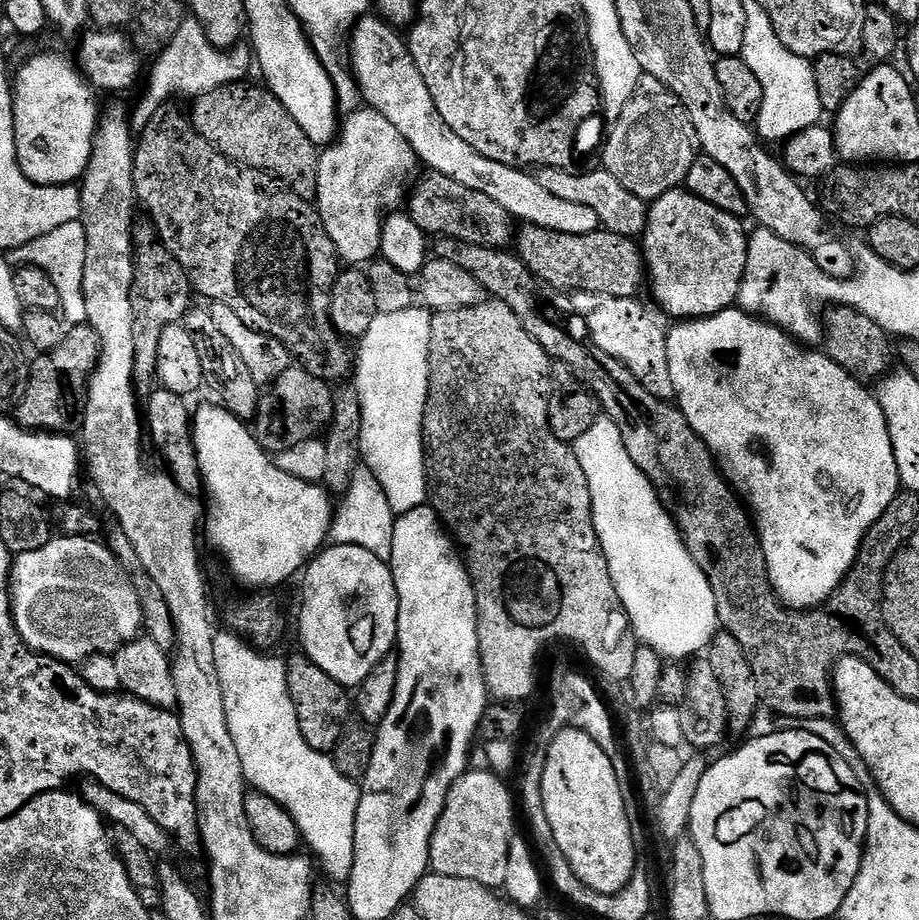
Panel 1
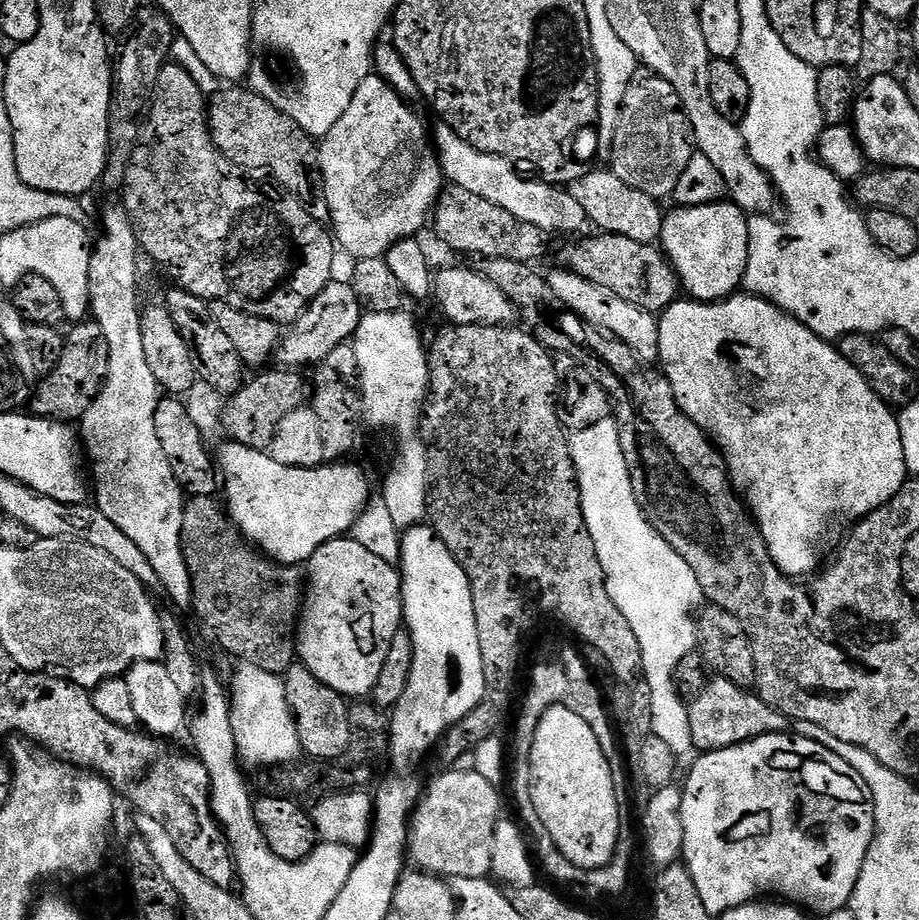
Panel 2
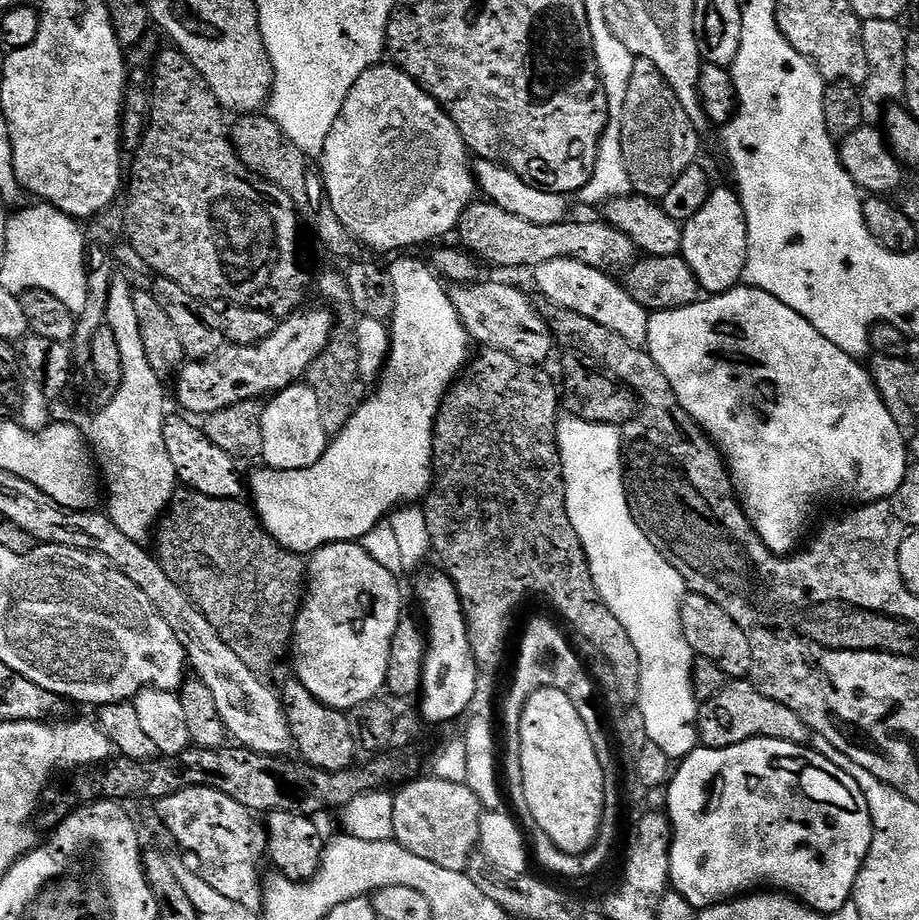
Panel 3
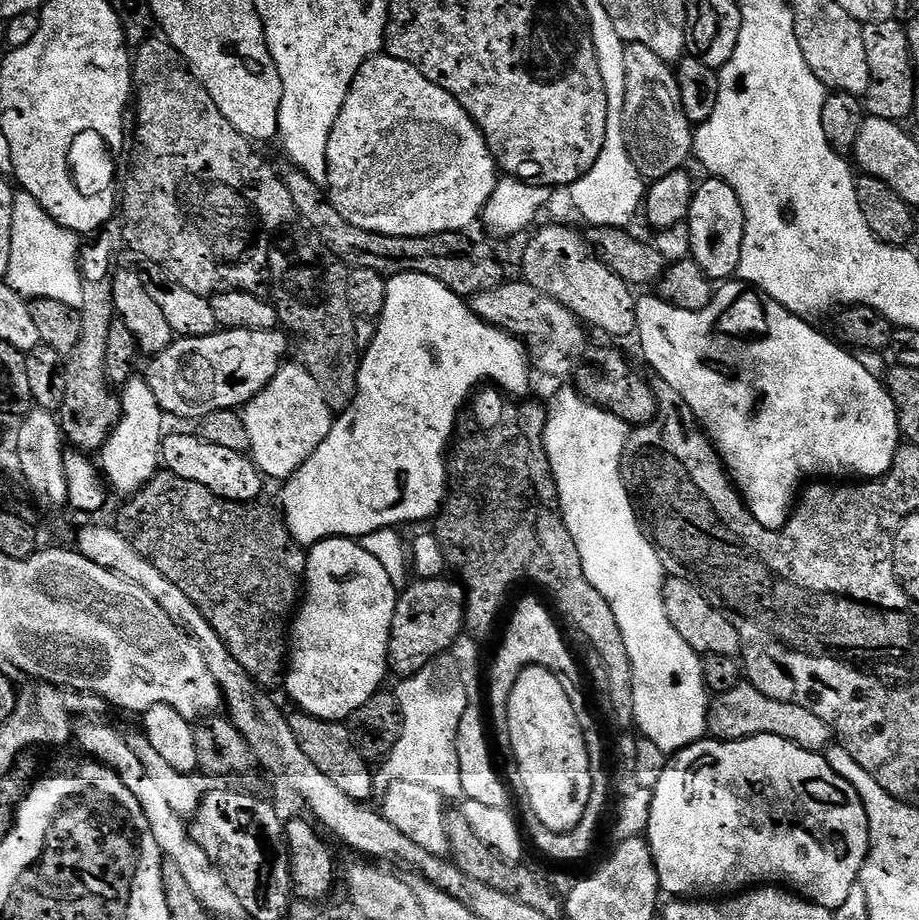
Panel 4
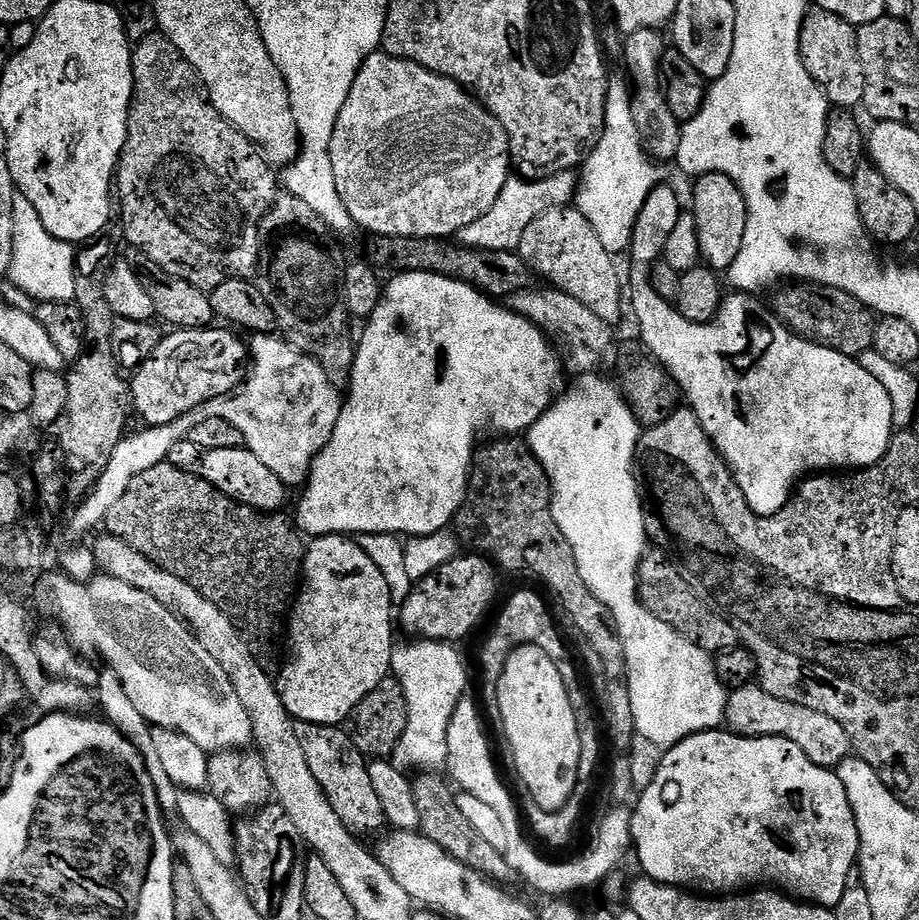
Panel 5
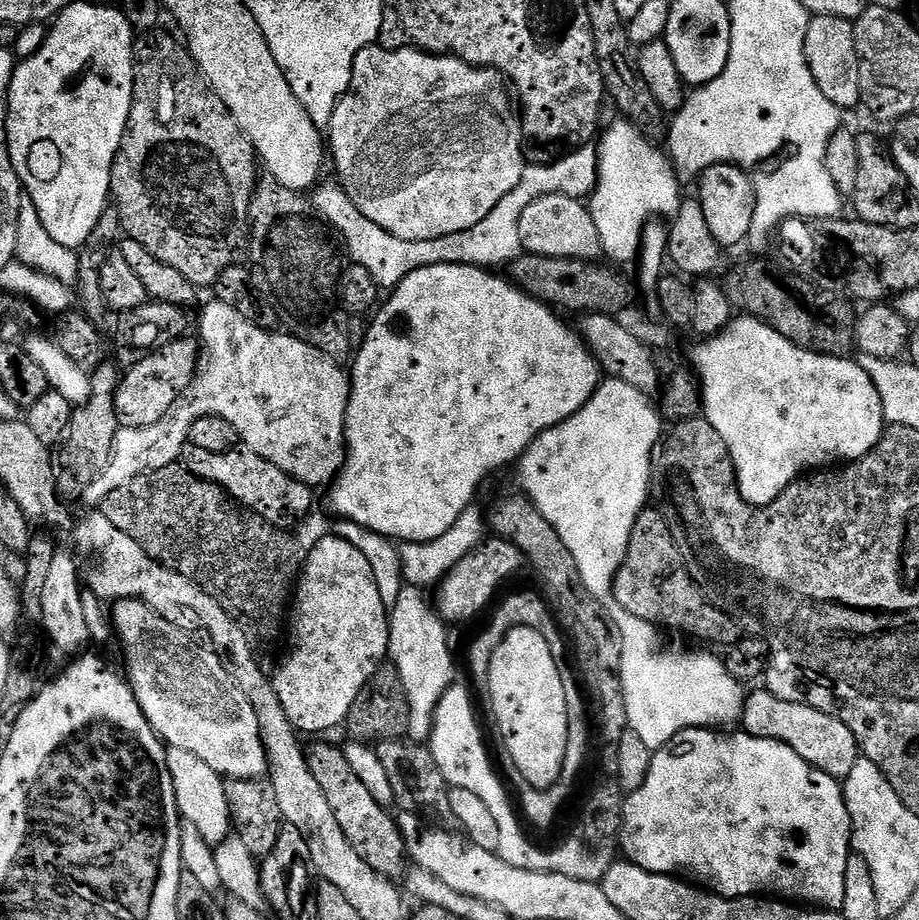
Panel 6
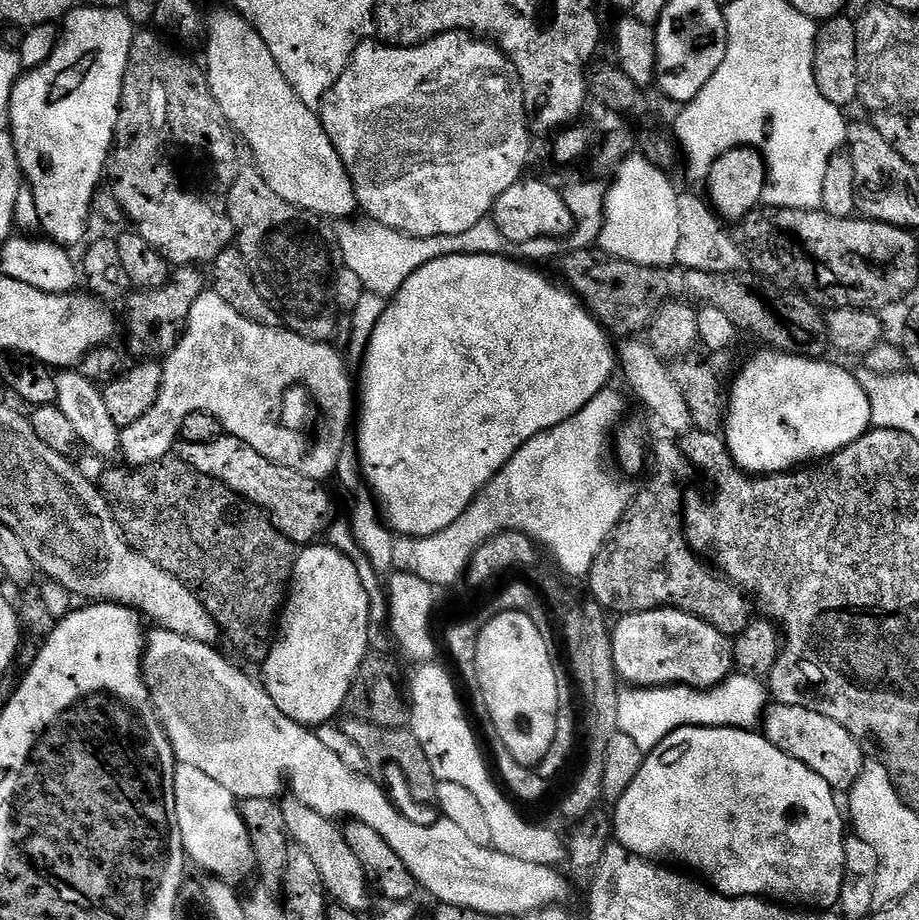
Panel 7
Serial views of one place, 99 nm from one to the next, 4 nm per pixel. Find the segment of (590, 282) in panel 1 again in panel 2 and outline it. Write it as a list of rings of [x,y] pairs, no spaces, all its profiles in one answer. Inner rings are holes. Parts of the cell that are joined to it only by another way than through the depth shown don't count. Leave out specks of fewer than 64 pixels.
[[[609,232],[595,235],[585,235],[583,238],[580,238],[585,238],[585,240],[578,241],[576,248],[562,249],[559,267],[573,272],[578,278],[586,278],[586,282],[594,282],[594,286],[602,286],[602,290],[610,290],[610,294],[618,294],[618,298],[630,302],[630,306],[638,306],[642,310],[653,314],[663,313],[665,308],[676,303],[682,292],[680,279],[676,276],[676,271],[673,270],[667,256],[664,255],[663,251],[656,244],[633,242],[631,238],[615,236]]]

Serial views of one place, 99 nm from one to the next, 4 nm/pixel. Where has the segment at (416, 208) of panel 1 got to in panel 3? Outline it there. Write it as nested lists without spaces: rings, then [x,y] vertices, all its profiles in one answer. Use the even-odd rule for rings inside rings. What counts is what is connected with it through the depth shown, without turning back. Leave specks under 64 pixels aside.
[[[484,198],[469,204],[468,209],[462,214],[458,225],[459,236],[459,243],[477,260],[485,265],[497,264],[500,268],[534,270],[542,266],[542,262],[552,262],[554,258],[570,258],[586,266],[594,266],[600,272],[620,274],[638,259],[636,243],[626,234],[622,234],[622,230],[603,219],[569,218],[561,224],[526,222],[526,218],[518,218],[518,214],[510,214],[502,210],[502,206]]]

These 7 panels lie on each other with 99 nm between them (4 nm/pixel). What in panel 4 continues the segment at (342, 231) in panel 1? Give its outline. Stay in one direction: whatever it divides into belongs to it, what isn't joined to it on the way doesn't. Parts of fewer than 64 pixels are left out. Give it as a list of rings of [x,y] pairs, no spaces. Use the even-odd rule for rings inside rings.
[[[387,54],[371,56],[354,78],[350,90],[346,94],[346,102],[342,102],[342,110],[338,114],[338,122],[334,122],[334,130],[330,130],[330,142],[326,146],[328,159],[328,183],[326,195],[328,203],[346,218],[346,222],[354,222],[354,226],[362,226],[362,230],[370,230],[378,234],[391,236],[429,236],[443,232],[464,232],[472,223],[481,219],[490,194],[496,189],[498,165],[488,149],[484,135],[480,133],[476,123],[466,114],[466,110],[442,86],[434,86],[426,74],[422,74],[410,62],[402,62]]]

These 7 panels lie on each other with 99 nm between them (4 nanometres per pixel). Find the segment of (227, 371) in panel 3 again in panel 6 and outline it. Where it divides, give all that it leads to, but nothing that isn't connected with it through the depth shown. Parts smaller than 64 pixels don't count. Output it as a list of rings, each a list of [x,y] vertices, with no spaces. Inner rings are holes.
[[[181,338],[163,344],[140,360],[132,369],[123,373],[116,392],[117,422],[122,428],[141,428],[154,426],[171,410],[181,396],[188,390],[188,385],[196,379],[198,371],[198,344],[195,339]]]

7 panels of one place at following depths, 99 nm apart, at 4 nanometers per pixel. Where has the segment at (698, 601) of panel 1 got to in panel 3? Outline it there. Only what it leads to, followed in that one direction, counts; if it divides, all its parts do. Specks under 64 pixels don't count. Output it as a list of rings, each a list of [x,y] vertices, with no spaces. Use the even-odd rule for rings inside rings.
[[[568,414],[557,423],[556,444],[560,448],[560,465],[564,471],[566,510],[570,514],[570,522],[574,526],[574,530],[584,547],[584,553],[590,566],[590,574],[594,578],[594,586],[598,590],[602,602],[606,602],[606,606],[610,606],[610,614],[614,614],[614,618],[618,618],[618,622],[622,622],[626,634],[630,634],[630,642],[634,642],[634,650],[638,650],[638,662],[640,663],[640,699],[638,706],[642,710],[642,718],[646,718],[646,730],[650,734],[656,734],[656,732],[699,733],[701,705],[698,703],[694,690],[692,689],[692,662],[694,653],[690,642],[686,642],[684,631],[682,630],[682,622],[680,621],[680,607],[686,595],[686,585],[682,574],[678,574],[678,570],[674,570],[674,566],[670,566],[668,559],[652,545],[648,535],[637,526],[636,520],[632,517],[632,511],[628,505],[628,490],[624,483],[621,429],[615,424],[595,424],[594,422],[586,422],[582,418]]]

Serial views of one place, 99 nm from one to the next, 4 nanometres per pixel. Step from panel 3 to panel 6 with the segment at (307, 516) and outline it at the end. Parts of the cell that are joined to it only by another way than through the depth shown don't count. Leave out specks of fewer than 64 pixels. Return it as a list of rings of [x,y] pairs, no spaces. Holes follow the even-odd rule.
[[[461,264],[426,266],[422,270],[414,270],[414,274],[410,274],[398,287],[391,289],[389,296],[392,297],[388,301],[385,299],[379,305],[375,315],[371,317],[373,320],[368,328],[368,337],[365,338],[360,353],[358,353],[359,348],[355,353],[356,361],[354,361],[355,356],[351,361],[351,364],[353,363],[352,368],[350,367],[352,393],[348,399],[344,427],[346,459],[344,467],[340,469],[339,476],[330,488],[332,508],[337,512],[335,515],[339,519],[349,520],[358,526],[374,530],[393,542],[425,543],[449,531],[450,526],[458,522],[458,514],[462,514],[462,510],[473,507],[475,500],[472,499],[475,498],[480,483],[491,472],[496,472],[507,464],[515,465],[536,437],[558,426],[578,410],[582,410],[582,406],[586,406],[586,402],[602,383],[602,369],[583,339],[578,338],[573,329],[572,333],[556,317],[559,315],[549,305],[543,304],[541,300],[535,300],[532,296],[527,296],[511,280],[487,268]]]

